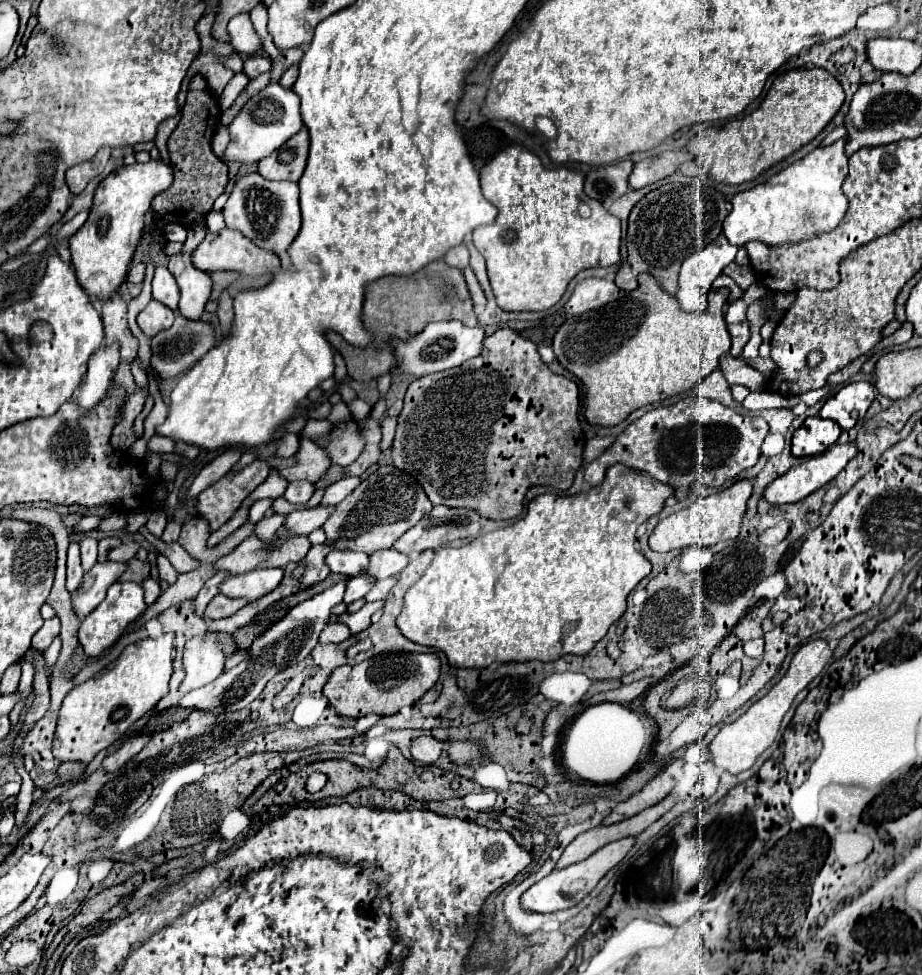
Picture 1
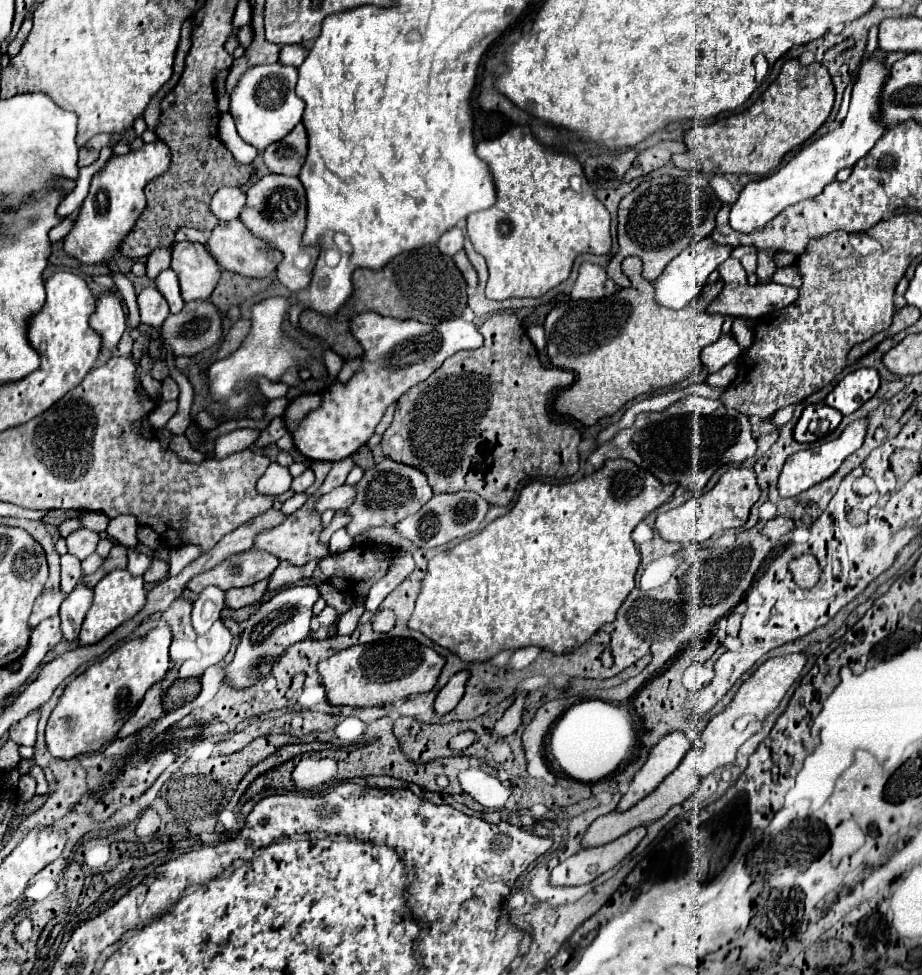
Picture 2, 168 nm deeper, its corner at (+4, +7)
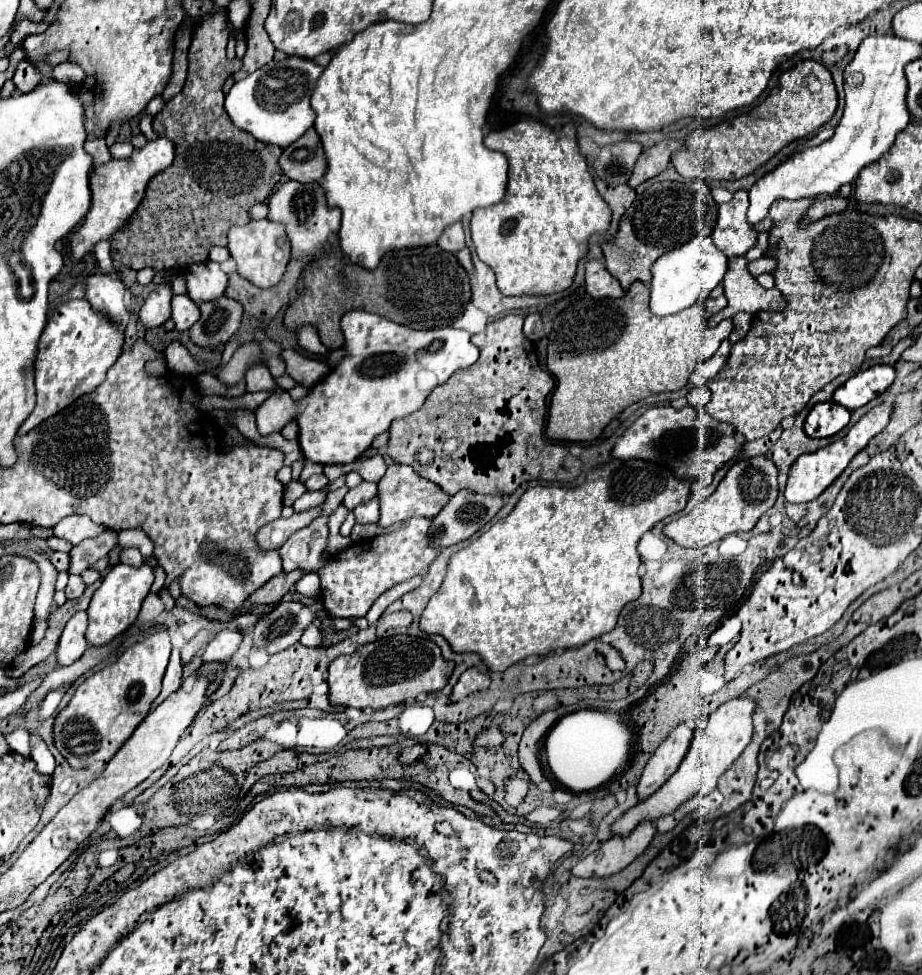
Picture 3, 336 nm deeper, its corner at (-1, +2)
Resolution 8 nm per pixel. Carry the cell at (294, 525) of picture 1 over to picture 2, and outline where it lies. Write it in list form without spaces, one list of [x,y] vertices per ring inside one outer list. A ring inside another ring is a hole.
[[[346,484],[338,486],[316,500],[314,512],[324,514],[326,510],[344,510],[348,508],[348,504],[352,504],[352,496],[354,496],[354,486],[346,486]]]

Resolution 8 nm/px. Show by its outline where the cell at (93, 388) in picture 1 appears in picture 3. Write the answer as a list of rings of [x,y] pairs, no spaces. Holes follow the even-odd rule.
[[[93,273],[85,279],[85,299],[91,303],[93,309],[103,311],[111,317],[111,321],[121,323],[127,305],[125,305],[125,285],[121,279]]]

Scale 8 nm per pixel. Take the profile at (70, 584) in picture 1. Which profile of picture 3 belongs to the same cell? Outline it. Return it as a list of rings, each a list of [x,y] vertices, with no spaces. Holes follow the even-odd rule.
[[[69,575],[69,583],[67,583],[67,589],[65,589],[67,599],[69,601],[77,599],[77,597],[81,597],[83,591],[85,591],[85,583],[81,581],[81,577],[79,575]]]

